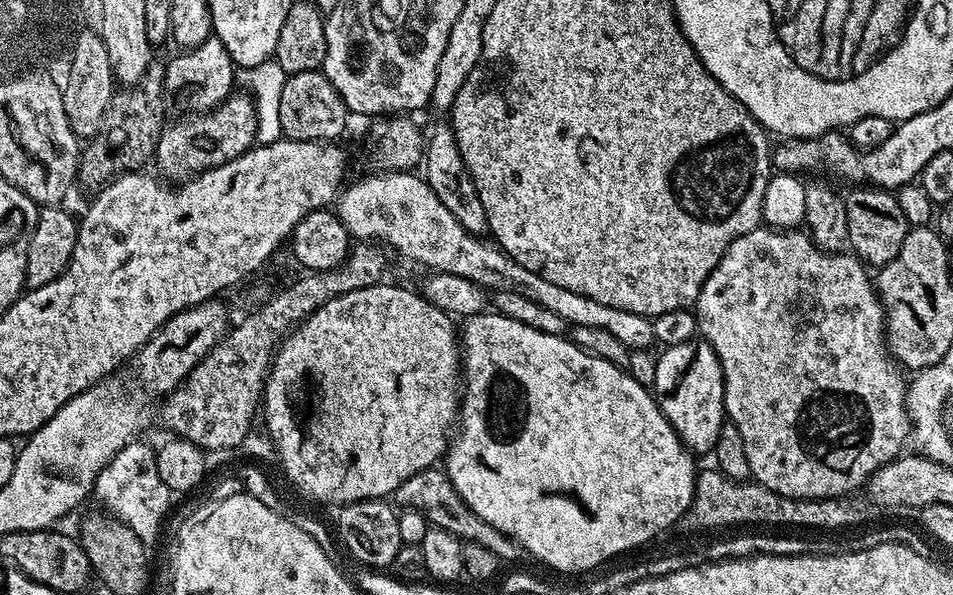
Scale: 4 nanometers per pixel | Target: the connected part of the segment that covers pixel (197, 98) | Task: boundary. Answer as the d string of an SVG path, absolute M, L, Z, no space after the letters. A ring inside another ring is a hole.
M213 34L202 46L181 51L164 70L164 94L167 103L176 114L199 114L217 108L223 100L233 95L232 83L236 80L238 69L233 64L226 46Z

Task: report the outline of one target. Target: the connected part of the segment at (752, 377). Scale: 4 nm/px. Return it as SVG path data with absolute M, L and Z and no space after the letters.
M761 226L750 230L750 234L742 234L742 238L729 246L726 254L722 254L718 266L714 266L710 278L706 278L696 299L696 327L703 343L710 345L714 354L718 354L718 362L724 375L724 410L730 423L738 426L738 434L742 434L742 446L746 446L746 458L750 458L751 479L780 496L795 500L847 497L855 493L852 492L855 488L863 489L870 477L901 455L909 443L912 422L908 419L906 376L895 359L890 358L886 347L884 308L880 304L880 297L876 295L870 272L868 276L867 271L869 269L864 261L847 251L822 251L807 231L777 230Z

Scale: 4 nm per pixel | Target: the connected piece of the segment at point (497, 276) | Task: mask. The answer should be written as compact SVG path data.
M415 171L368 175L372 176L364 176L352 185L349 183L338 196L338 215L349 237L360 242L379 242L389 249L392 247L394 251L425 264L425 269L458 274L458 278L473 280L486 290L490 287L496 292L526 294L526 298L538 302L538 306L547 306L572 328L595 326L609 330L629 350L649 349L650 344L655 343L653 321L649 317L602 306L602 302L594 302L594 298L586 298L586 294L565 290L563 286L542 278L542 274L534 274L534 270L526 270L526 266L514 262L514 258L507 256L503 248L491 239L467 232L462 222L458 222L442 202L438 202L438 194L434 194L434 190L430 190L427 182Z

